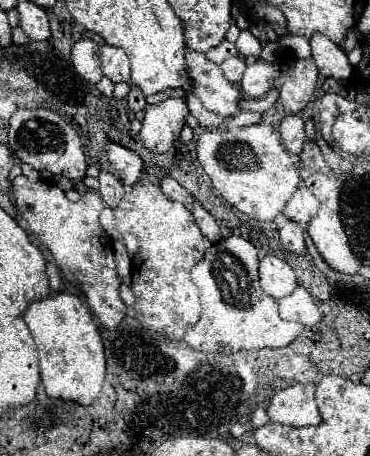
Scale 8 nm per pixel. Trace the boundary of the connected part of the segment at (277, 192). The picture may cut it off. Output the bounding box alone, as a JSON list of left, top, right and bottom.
[197,122,301,222]

